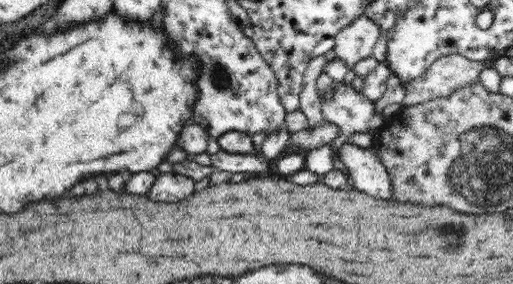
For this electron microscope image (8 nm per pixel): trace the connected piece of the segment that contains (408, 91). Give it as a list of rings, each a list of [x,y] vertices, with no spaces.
[[[459,54],[438,58],[423,76],[415,78],[409,85],[404,86],[406,97],[402,103],[403,107],[429,102],[429,100],[437,100],[437,98],[447,98],[453,92],[457,92],[457,90],[461,90],[461,88],[465,88],[469,84],[478,82],[481,72],[487,70],[487,68],[494,68],[494,66],[495,60],[473,61],[471,58],[468,59]]]

